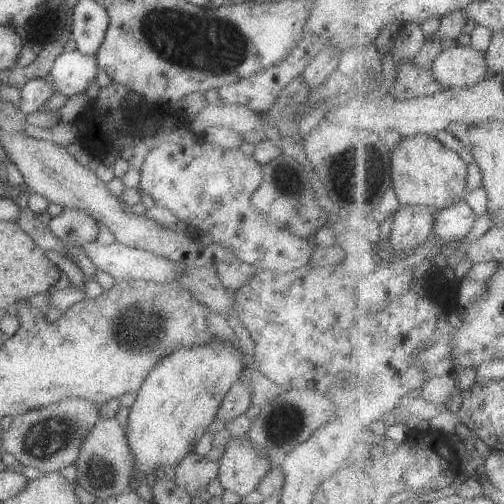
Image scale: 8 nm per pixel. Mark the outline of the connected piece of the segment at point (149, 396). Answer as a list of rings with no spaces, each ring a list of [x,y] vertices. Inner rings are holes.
[[[216,339],[202,345],[179,347],[164,356],[143,379],[127,417],[128,446],[134,458],[133,486],[142,474],[151,477],[161,464],[175,466],[204,434],[225,393],[243,370],[242,351]]]

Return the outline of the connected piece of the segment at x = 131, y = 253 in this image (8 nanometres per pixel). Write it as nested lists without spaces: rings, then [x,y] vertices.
[[[115,240],[109,245],[89,241],[80,249],[97,270],[106,272],[115,281],[141,279],[164,284],[176,278],[175,262]]]

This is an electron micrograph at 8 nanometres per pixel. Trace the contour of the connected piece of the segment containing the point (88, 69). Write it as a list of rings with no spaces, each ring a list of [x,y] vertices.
[[[81,51],[62,52],[54,58],[45,78],[51,86],[66,97],[81,94],[88,86],[88,82],[95,80],[98,64],[96,56]]]

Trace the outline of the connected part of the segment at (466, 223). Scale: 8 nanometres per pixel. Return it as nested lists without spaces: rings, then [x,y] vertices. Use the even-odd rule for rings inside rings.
[[[463,199],[438,214],[434,234],[445,240],[465,238],[473,230],[478,216],[466,199]]]

